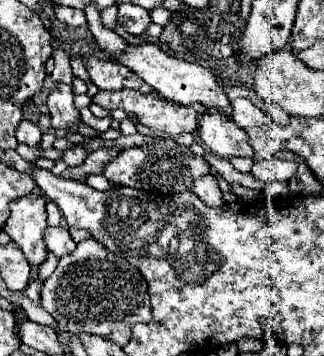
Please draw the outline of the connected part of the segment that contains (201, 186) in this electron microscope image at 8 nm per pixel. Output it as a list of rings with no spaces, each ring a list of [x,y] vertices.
[[[205,175],[201,177],[199,181],[193,181],[193,189],[191,189],[197,197],[205,199],[205,203],[209,205],[221,205],[223,203],[223,197],[221,197],[221,189],[217,185],[217,179],[215,175]]]

